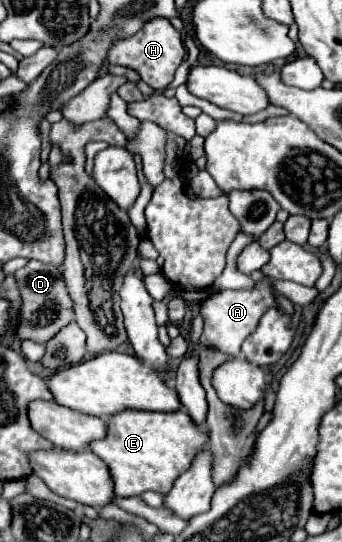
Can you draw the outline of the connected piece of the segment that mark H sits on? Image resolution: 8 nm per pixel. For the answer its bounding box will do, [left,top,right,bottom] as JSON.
[108,18,186,90]

